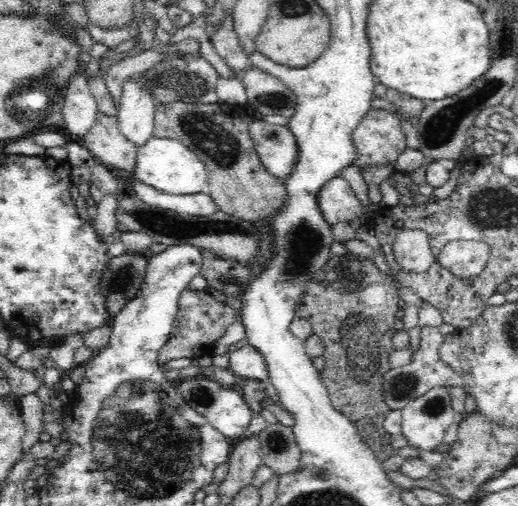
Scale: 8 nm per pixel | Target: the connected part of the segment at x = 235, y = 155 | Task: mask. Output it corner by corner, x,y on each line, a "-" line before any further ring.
161,104
155,109
154,137
167,137
182,143
191,149
203,161
207,171
207,185
209,195
220,207
221,212
230,214
243,221
262,221
268,215
274,215
284,203
283,179
270,175
263,168
258,152
254,149
249,134
249,125
253,120
248,114
246,106
229,107
227,104

